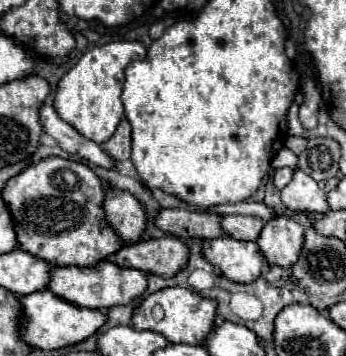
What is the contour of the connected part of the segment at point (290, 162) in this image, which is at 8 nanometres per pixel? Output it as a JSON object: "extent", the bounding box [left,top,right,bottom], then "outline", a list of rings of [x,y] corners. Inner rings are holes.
{"extent":[272,148,298,169],"outline":[[[282,148],[276,158],[272,160],[272,166],[274,168],[282,168],[282,166],[290,166],[292,169],[297,169],[298,157],[296,154],[292,154],[288,148]]]}

